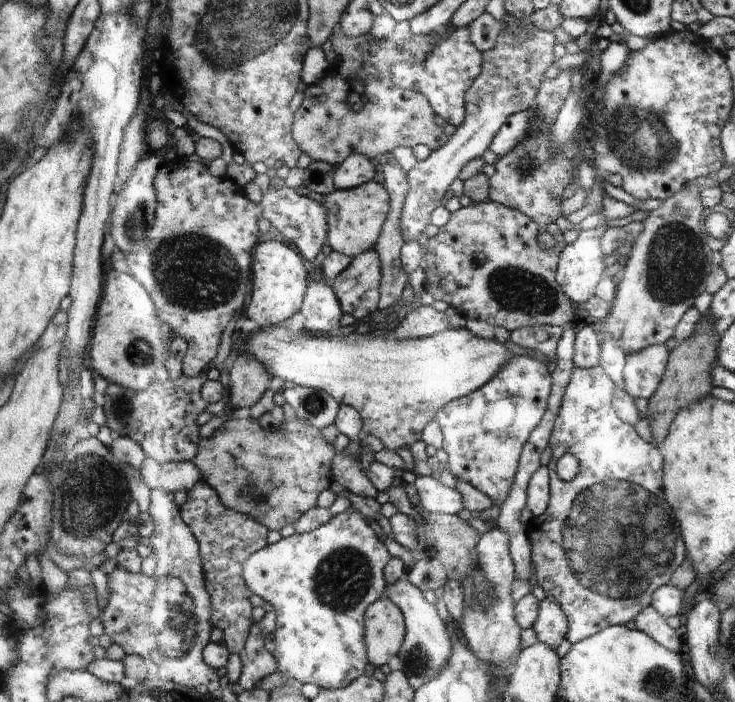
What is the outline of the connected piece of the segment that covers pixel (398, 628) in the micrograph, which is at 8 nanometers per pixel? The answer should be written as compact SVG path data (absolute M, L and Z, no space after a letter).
M385 596L369 608L365 626L367 626L367 646L369 646L369 662L375 668L387 664L391 656L399 654L399 646L403 638L403 614L401 610L389 602Z

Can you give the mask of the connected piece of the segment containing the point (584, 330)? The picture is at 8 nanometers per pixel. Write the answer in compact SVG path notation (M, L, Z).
M589 322L581 324L575 334L573 366L577 368L599 368L599 336L593 332Z

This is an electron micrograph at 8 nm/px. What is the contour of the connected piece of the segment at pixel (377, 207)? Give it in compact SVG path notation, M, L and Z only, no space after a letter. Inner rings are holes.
M369 182L363 184L361 188L349 188L349 190L335 188L323 194L321 198L323 198L321 206L325 208L329 220L327 244L331 246L333 252L339 252L355 260L363 252L377 248L381 228L385 224L385 216L389 214L389 192L385 192L385 186L381 186L379 182Z

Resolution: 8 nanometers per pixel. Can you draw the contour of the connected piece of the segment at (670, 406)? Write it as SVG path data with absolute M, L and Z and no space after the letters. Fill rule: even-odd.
M705 310L705 314L701 314L697 318L697 324L693 324L691 334L677 342L677 346L673 348L667 368L665 368L665 376L661 380L661 388L657 388L657 394L651 396L647 400L647 412L645 412L645 420L653 432L655 438L655 446L659 446L659 442L665 438L667 428L675 416L675 412L681 406L687 406L689 402L701 398L701 396L709 396L713 390L713 380L711 380L711 370L717 364L717 348L719 348L719 334L715 332L715 326L711 322L709 310Z

